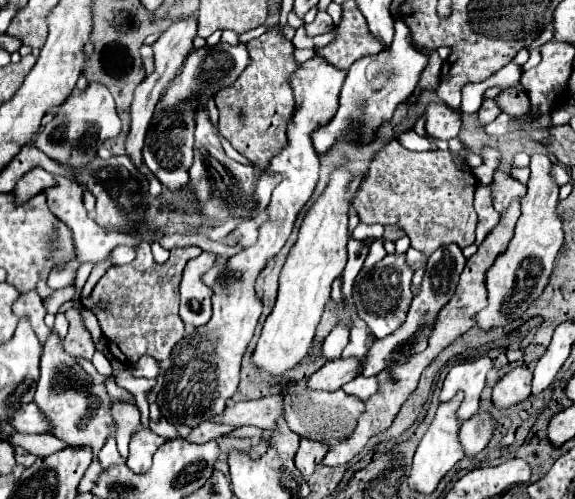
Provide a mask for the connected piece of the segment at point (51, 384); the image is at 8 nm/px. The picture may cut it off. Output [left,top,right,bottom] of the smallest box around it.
[34,314,112,460]

